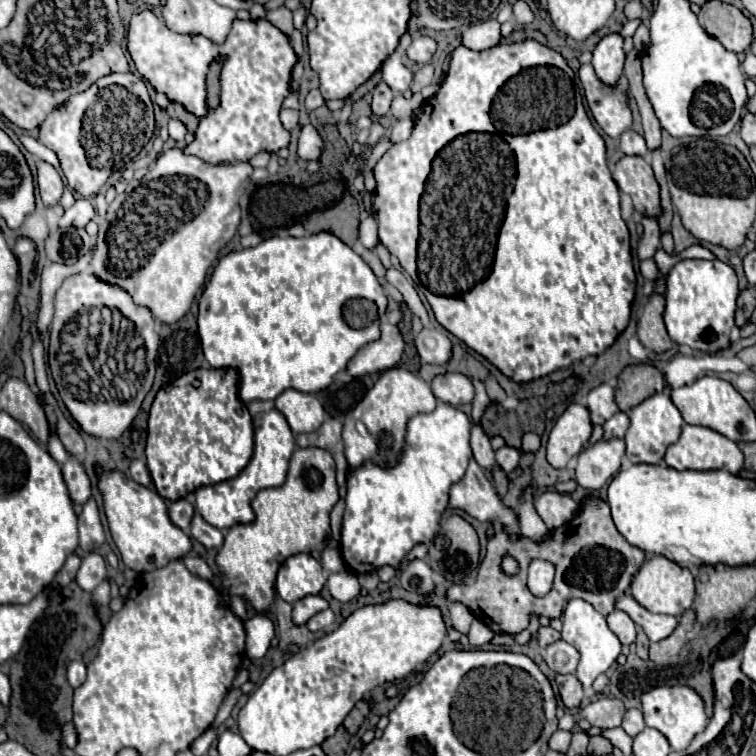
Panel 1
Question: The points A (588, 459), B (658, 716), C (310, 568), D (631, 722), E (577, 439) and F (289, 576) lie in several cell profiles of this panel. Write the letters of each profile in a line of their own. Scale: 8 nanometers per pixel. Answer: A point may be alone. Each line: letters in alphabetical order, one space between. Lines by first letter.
A
B
C F
D
E

